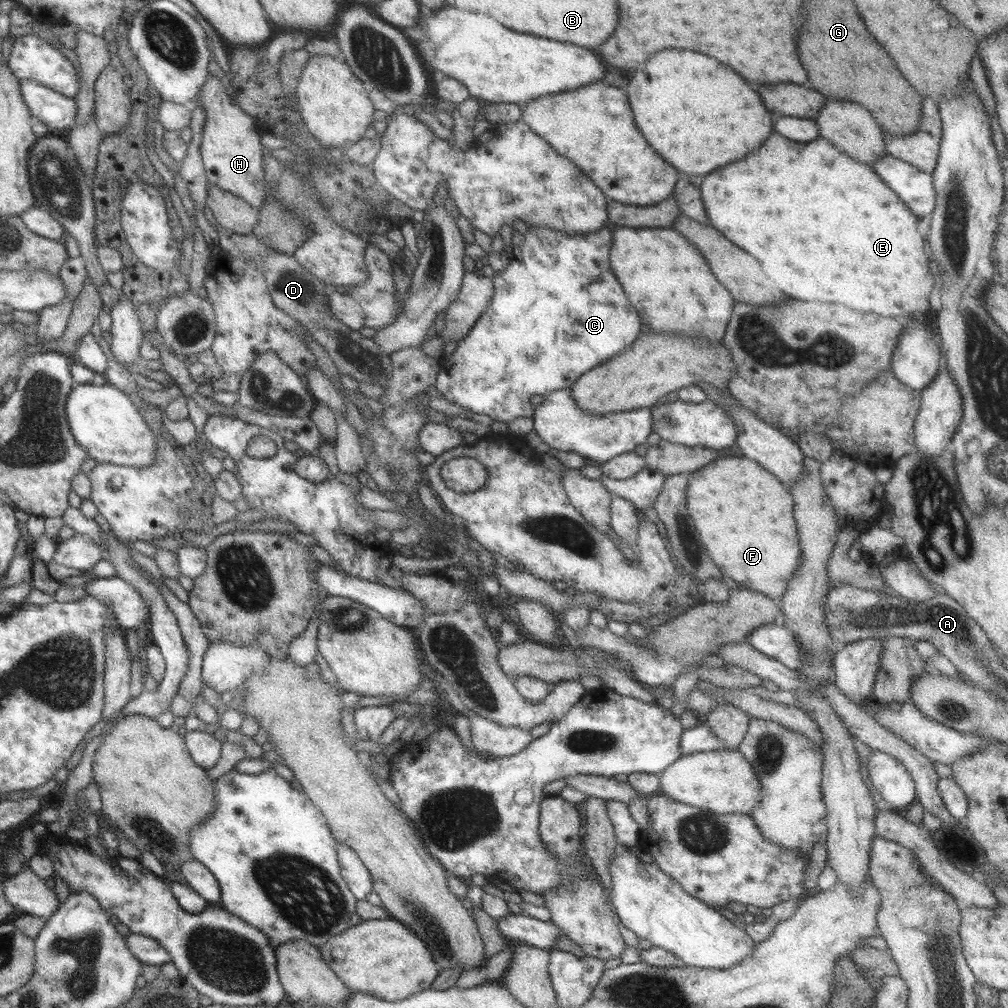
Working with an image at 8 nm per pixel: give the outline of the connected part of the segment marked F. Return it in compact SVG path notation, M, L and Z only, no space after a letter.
M740 455L720 458L689 475L687 507L702 536L702 544L712 560L736 583L771 596L777 602L785 595L787 582L795 573L801 559L798 526L794 520L794 499L787 486L760 464Z

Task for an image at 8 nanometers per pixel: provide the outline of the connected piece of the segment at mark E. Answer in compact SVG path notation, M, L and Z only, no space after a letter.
M772 132L766 138L766 142L762 144L760 150L753 150L748 156L744 156L742 160L736 160L734 164L726 164L722 168L716 168L716 170L709 172L700 179L698 186L709 218L709 224L719 230L736 246L739 246L758 260L767 276L773 279L788 296L798 298L798 300L838 302L838 304L844 304L844 306L860 310L860 312L874 312L874 314L880 314L880 316L894 317L905 321L916 316L932 316L933 313L928 296L930 296L932 286L934 286L936 269L932 265L926 238L923 238L918 231L920 217L914 214L900 200L894 190L876 174L872 166L848 156L827 138L820 136L810 142L796 142L781 134Z

